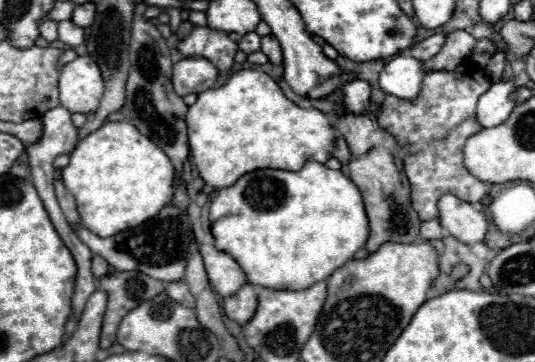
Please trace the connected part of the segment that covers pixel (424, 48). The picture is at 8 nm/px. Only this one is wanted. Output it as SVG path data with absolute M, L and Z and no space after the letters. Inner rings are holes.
M432 34L430 38L414 44L414 46L410 48L410 54L412 54L416 60L422 60L422 62L424 62L424 60L432 58L434 54L438 54L438 50L442 48L444 40L446 40L444 34Z

